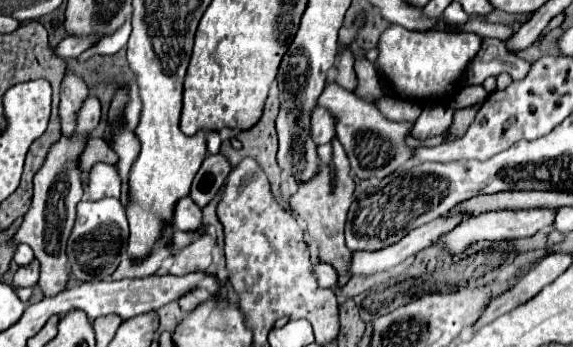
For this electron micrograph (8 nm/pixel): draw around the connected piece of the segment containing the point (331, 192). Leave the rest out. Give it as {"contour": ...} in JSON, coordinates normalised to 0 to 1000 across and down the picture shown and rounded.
{"contour":[[[579,403],[583,415],[583,478],[586,478],[586,524],[576,524],[576,484],[562,478],[558,496],[534,524],[534,536],[520,536],[520,548],[506,573],[506,594],[538,646],[538,674],[548,680],[558,697],[558,749],[583,767],[590,784],[590,818],[600,824],[614,790],[611,790],[611,761],[614,761],[614,732],[604,720],[600,703],[600,640],[607,599],[614,588],[614,553],[618,553],[618,524],[611,513],[611,473],[604,455],[604,438],[597,432],[597,415],[590,403]]]}

